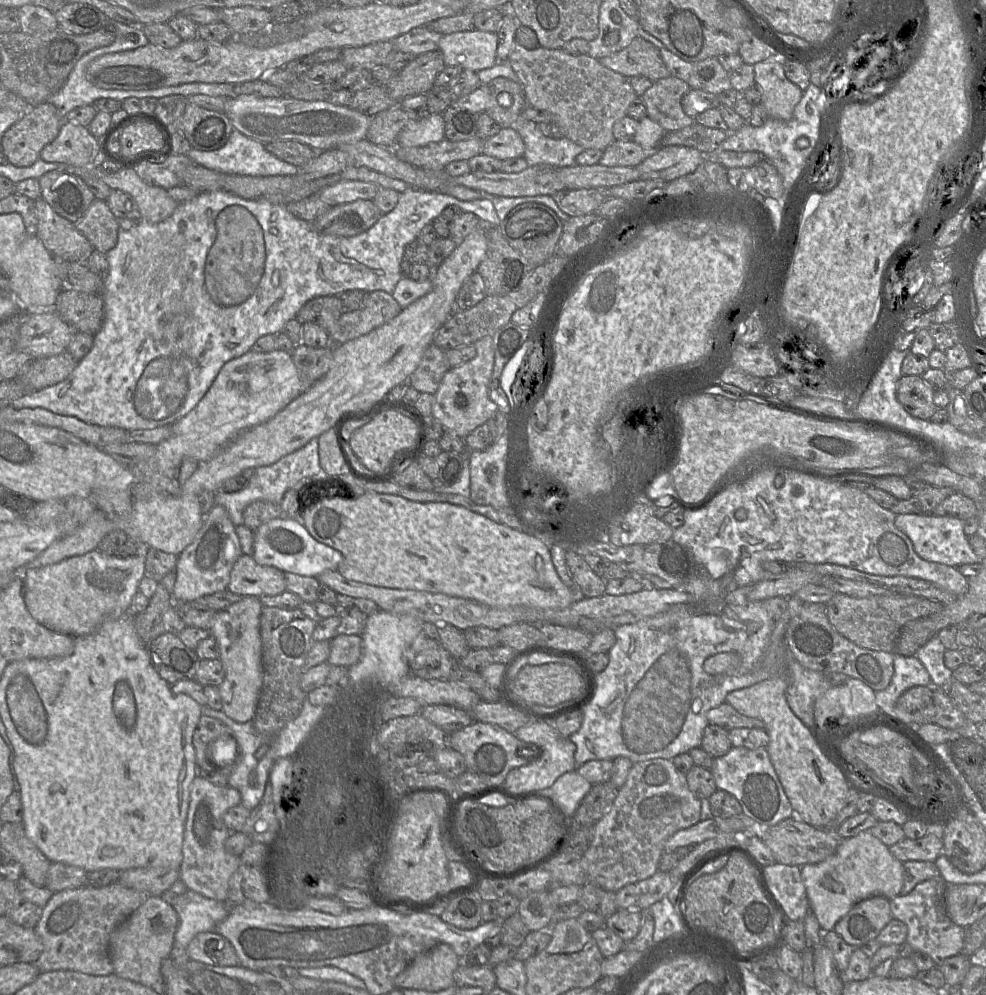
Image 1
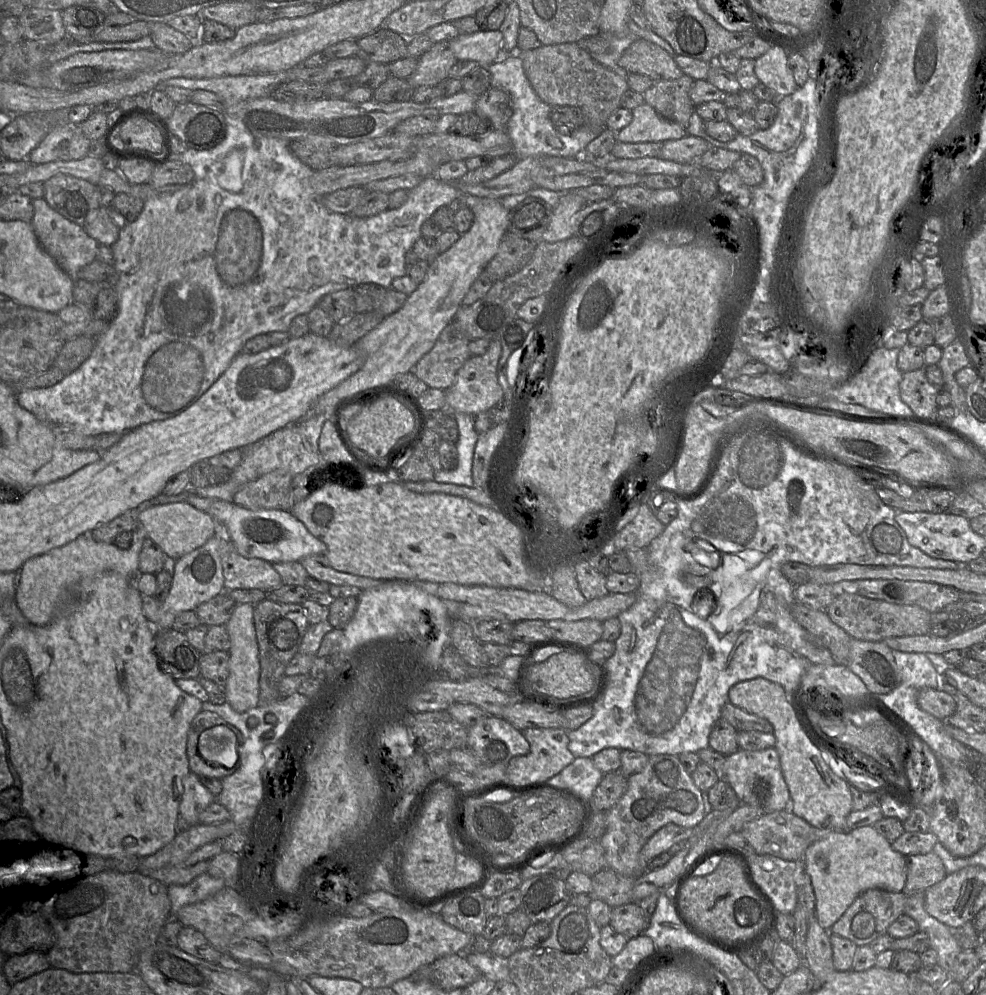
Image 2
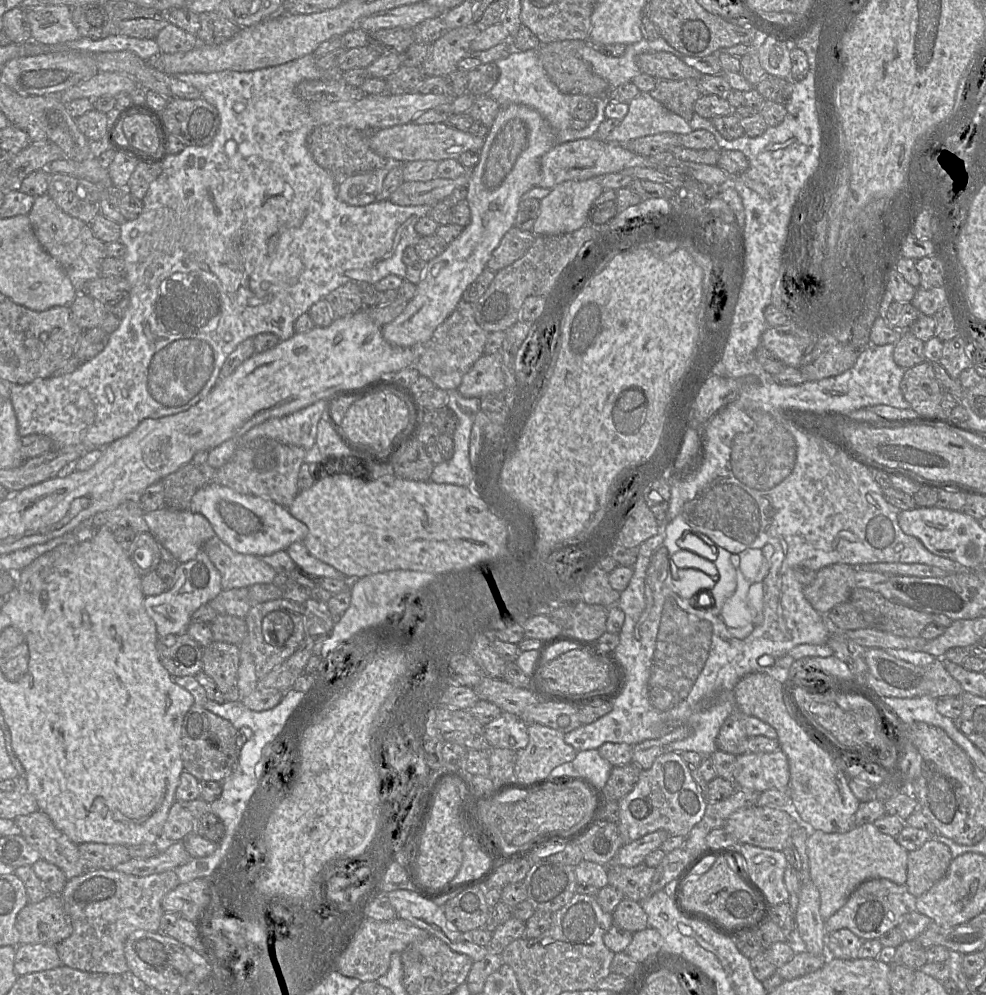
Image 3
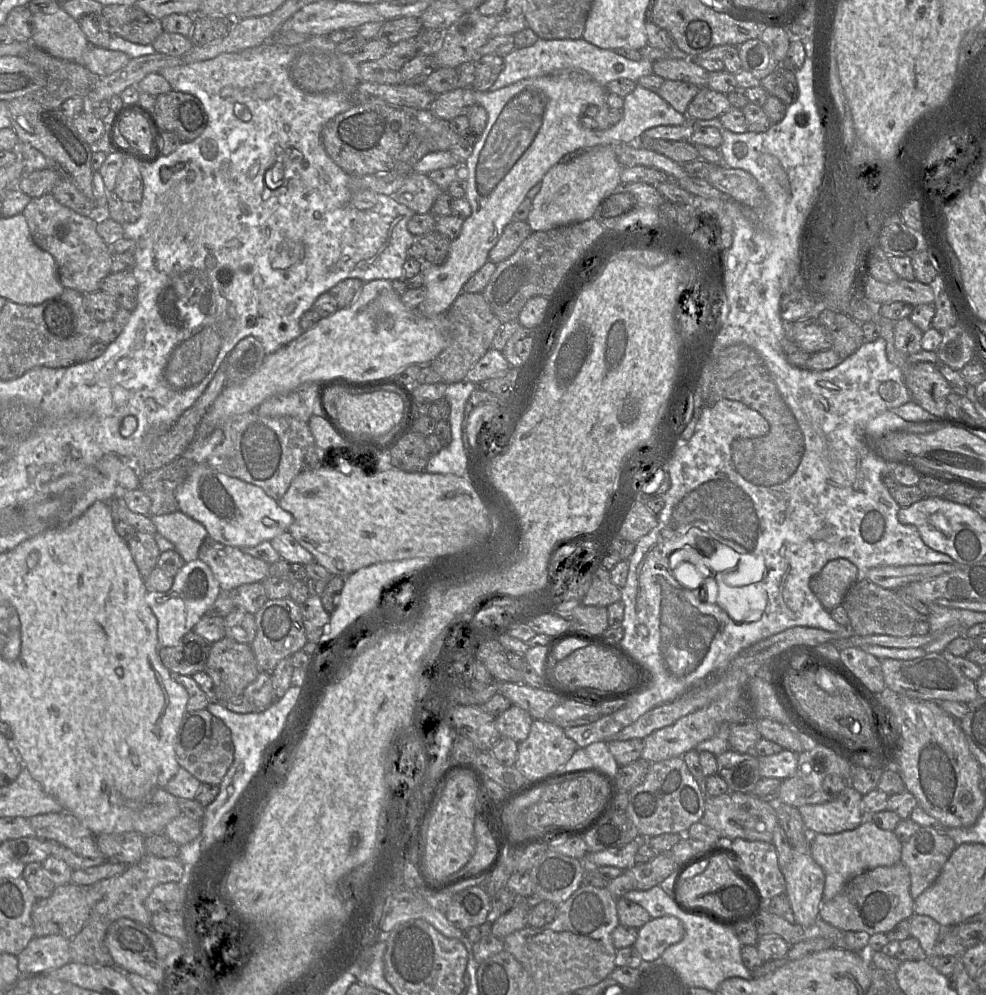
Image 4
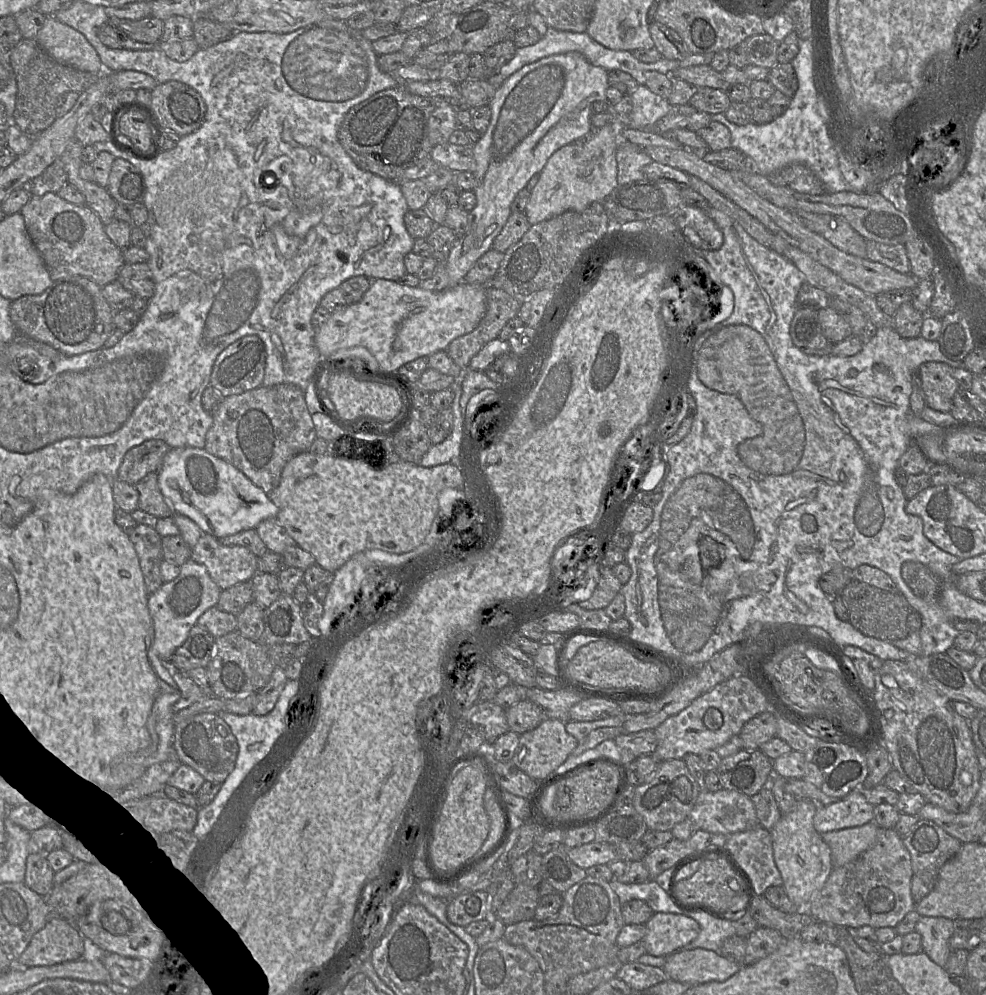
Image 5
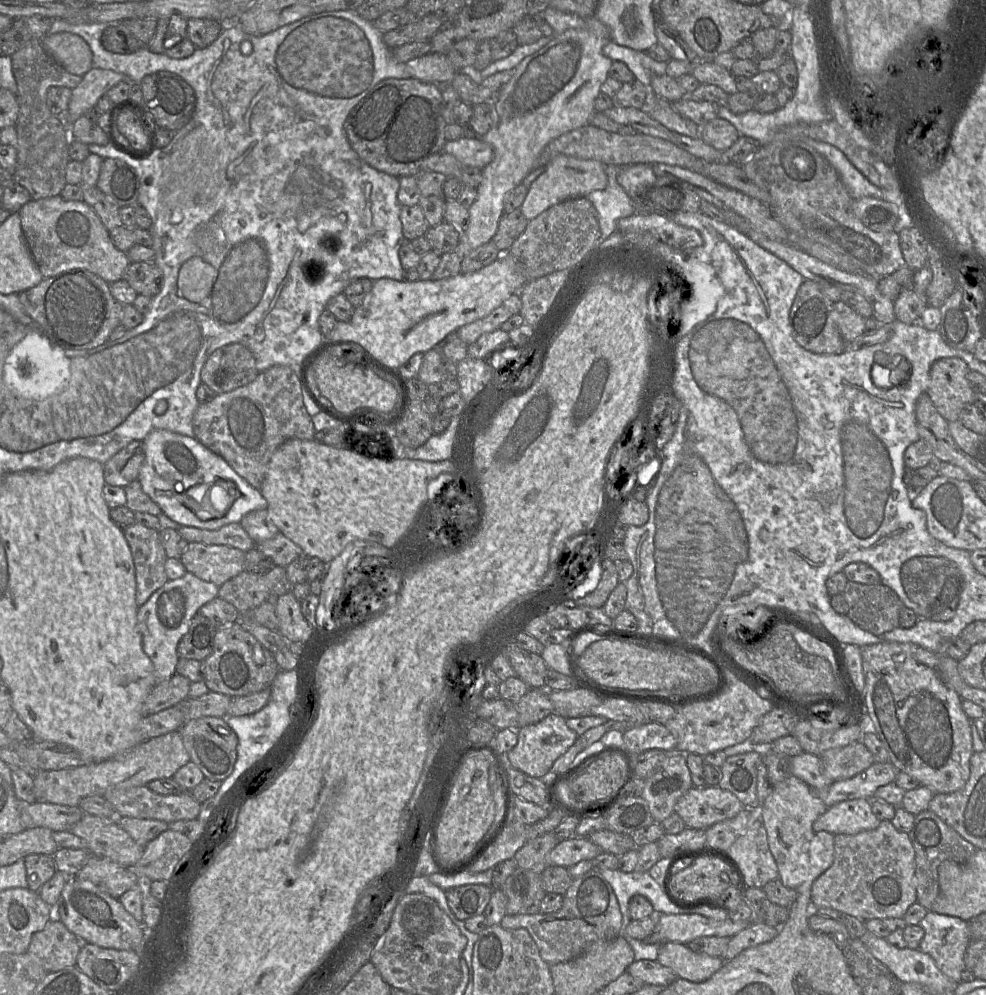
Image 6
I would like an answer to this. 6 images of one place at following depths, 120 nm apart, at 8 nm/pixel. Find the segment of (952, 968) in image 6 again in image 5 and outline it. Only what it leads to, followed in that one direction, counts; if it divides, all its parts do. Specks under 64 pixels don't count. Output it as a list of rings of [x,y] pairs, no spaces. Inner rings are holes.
[[[922,916],[915,931],[922,936],[922,951],[940,967],[944,967],[952,952],[949,939],[954,932],[954,921],[944,917]]]

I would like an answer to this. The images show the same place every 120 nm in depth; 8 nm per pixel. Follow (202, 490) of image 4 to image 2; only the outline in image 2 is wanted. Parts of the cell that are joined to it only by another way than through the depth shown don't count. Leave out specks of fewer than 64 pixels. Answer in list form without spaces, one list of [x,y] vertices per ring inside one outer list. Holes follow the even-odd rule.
[[[187,489],[183,493],[174,496],[160,493],[156,497],[138,505],[137,508],[142,510],[151,506],[183,501],[197,510],[209,514],[219,525],[223,526],[225,535],[244,558],[263,559],[269,563],[300,562],[304,557],[324,555],[327,551],[327,546],[315,538],[290,511],[253,511],[236,505],[234,502],[196,496],[193,492],[187,492]]]

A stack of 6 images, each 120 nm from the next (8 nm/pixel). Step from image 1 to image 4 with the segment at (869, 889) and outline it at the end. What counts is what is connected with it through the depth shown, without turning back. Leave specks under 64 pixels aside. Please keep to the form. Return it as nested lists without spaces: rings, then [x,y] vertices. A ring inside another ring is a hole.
[[[865,819],[857,828],[836,834],[812,834],[810,853],[825,874],[822,902],[834,898],[854,877],[865,871],[893,866],[901,861],[902,843],[893,831],[883,830],[870,819]]]

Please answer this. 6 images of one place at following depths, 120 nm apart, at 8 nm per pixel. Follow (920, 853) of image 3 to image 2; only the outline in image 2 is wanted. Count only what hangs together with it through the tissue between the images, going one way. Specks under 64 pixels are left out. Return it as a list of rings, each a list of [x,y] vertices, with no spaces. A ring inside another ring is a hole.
[[[934,851],[906,856],[906,883],[902,892],[906,896],[924,892],[946,875],[942,860]]]

